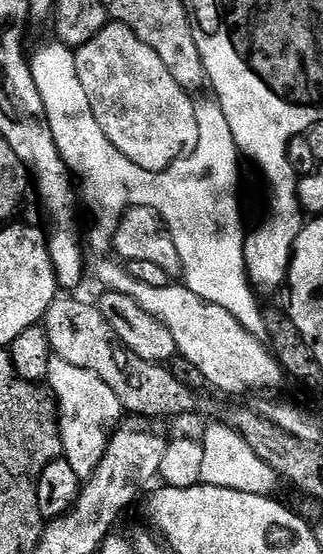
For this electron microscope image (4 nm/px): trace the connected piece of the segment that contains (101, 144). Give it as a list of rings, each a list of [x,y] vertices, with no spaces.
[[[60,44],[45,46],[42,50],[32,51],[29,64],[35,88],[39,88],[39,96],[43,96],[43,104],[47,112],[47,120],[51,124],[51,136],[55,136],[55,144],[70,168],[81,166],[79,174],[79,190],[85,198],[102,214],[109,218],[120,216],[130,208],[142,206],[153,211],[161,219],[171,240],[179,252],[183,284],[195,296],[223,308],[250,334],[260,335],[265,328],[263,306],[260,306],[258,295],[249,284],[249,273],[245,270],[245,239],[243,226],[241,230],[241,202],[237,199],[237,189],[241,186],[241,162],[243,155],[235,144],[235,136],[231,136],[231,124],[227,124],[227,116],[223,116],[223,108],[215,98],[197,98],[195,120],[199,127],[199,144],[195,152],[180,162],[171,164],[161,174],[146,174],[143,168],[131,164],[111,140],[99,128],[99,120],[95,120],[95,112],[91,112],[91,104],[87,100],[87,92],[83,92],[83,84],[79,84],[77,75],[77,56],[70,47]]]

